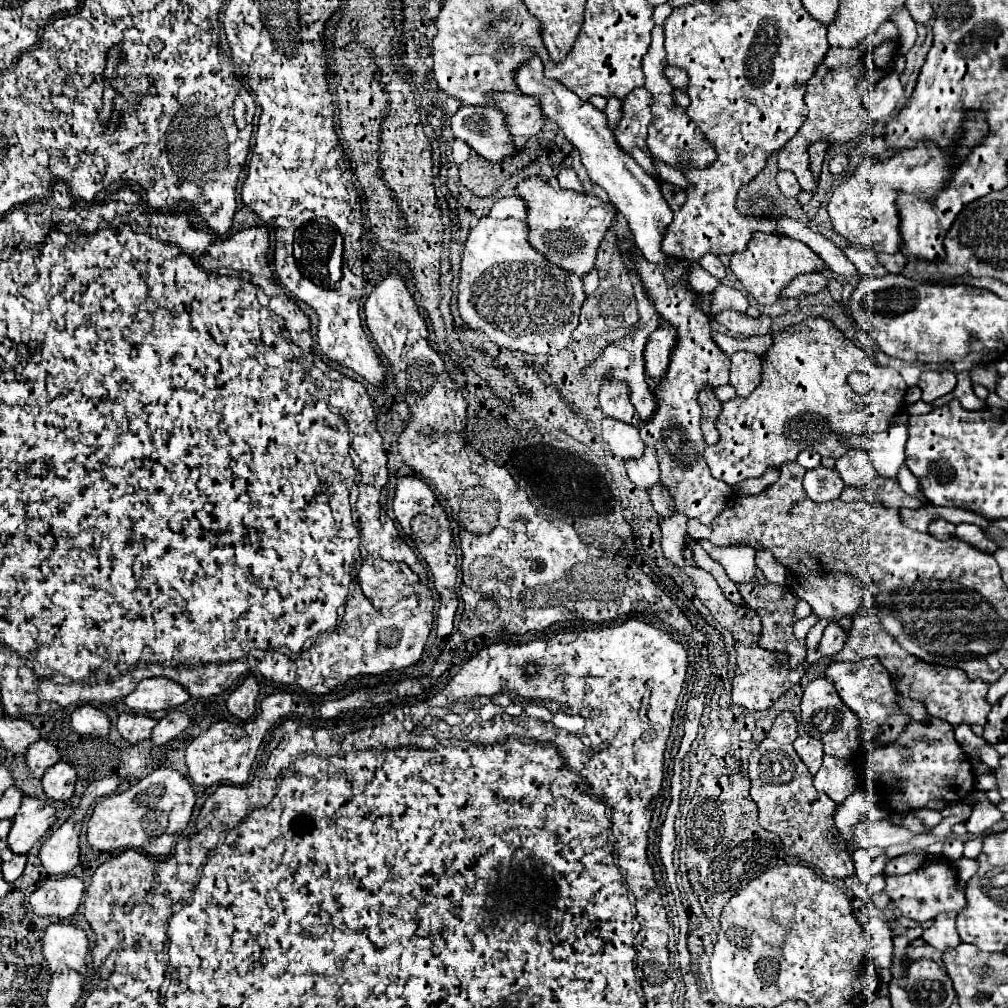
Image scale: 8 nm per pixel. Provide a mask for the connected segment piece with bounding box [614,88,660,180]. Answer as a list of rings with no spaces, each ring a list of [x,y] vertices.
[[[636,88],[632,94],[628,94],[628,98],[622,104],[622,120],[614,132],[618,146],[630,154],[638,166],[644,168],[646,174],[650,174],[652,178],[658,178],[658,172],[652,164],[652,154],[646,146],[646,132],[648,132],[648,124],[652,120],[650,114],[650,104],[652,104],[652,94],[646,88]]]

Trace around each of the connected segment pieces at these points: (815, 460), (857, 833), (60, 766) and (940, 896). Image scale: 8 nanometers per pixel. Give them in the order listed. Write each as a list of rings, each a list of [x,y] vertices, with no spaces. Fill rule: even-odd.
[[[804,450],[800,456],[798,456],[798,460],[796,460],[800,466],[804,466],[806,470],[810,470],[810,468],[814,468],[814,466],[820,466],[820,455],[814,451]]]
[[[862,820],[852,830],[852,838],[858,848],[888,848],[892,844],[906,842],[912,836],[914,836],[912,832],[890,824],[888,820],[880,820],[880,822]]]
[[[58,762],[52,768],[46,770],[44,778],[42,778],[42,786],[48,798],[52,800],[70,800],[74,794],[74,784],[76,784],[76,770],[66,764],[66,762]]]
[[[946,858],[942,860],[928,860],[922,864],[922,868],[904,874],[904,876],[888,876],[886,878],[886,890],[884,890],[892,902],[898,906],[902,916],[916,920],[916,922],[926,922],[936,918],[940,912],[960,912],[966,908],[966,896],[962,890],[958,890],[958,872],[952,862]]]

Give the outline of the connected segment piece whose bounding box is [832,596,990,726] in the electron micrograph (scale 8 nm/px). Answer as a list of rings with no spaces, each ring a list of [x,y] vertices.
[[[866,596],[862,606],[858,608],[858,614],[852,618],[852,632],[848,636],[846,646],[832,658],[832,660],[862,660],[868,656],[876,656],[882,666],[886,666],[886,670],[892,676],[892,682],[896,684],[896,688],[902,694],[908,694],[912,700],[922,702],[928,712],[940,720],[946,720],[952,726],[960,726],[960,724],[986,724],[986,716],[990,712],[990,704],[986,702],[986,692],[988,692],[988,684],[982,680],[970,680],[966,678],[964,670],[958,668],[946,668],[946,666],[934,666],[928,662],[922,662],[920,658],[914,658],[912,654],[908,654],[906,650],[902,650],[898,646],[898,642],[894,642],[894,638],[882,628],[880,618],[876,616],[878,612],[878,604],[874,598]]]

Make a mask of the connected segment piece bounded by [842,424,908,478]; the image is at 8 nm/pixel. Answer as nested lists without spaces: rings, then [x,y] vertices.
[[[894,424],[890,430],[878,434],[862,434],[859,436],[842,437],[843,442],[853,448],[866,450],[884,478],[896,478],[898,468],[904,464],[904,444],[908,440],[908,426]]]

